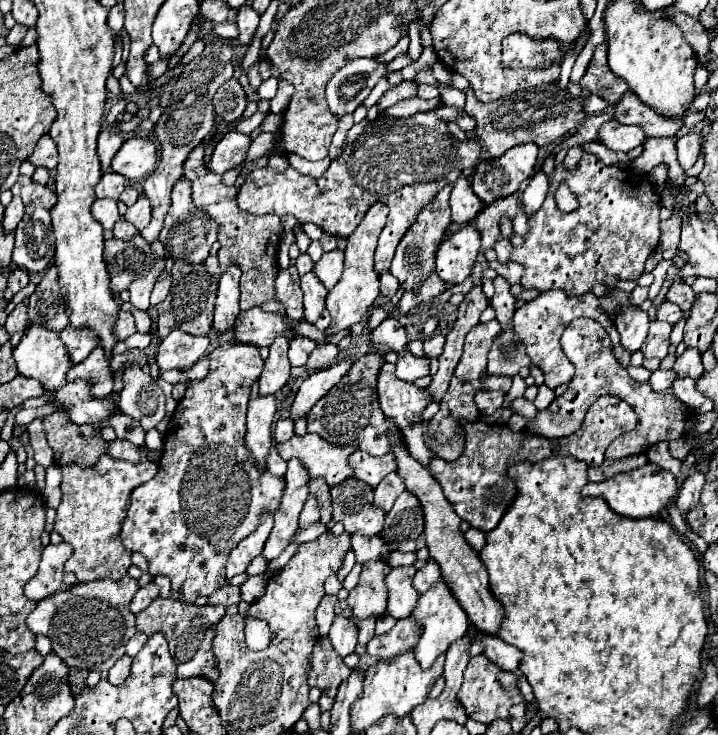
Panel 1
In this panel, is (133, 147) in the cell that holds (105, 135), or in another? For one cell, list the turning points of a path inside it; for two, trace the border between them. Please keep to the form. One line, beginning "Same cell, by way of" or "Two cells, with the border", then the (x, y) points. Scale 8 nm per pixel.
Two cells, with the border (111, 171), (112, 160), (114, 159), (116, 152), (118, 152), (118, 150), (122, 147), (122, 144), (125, 142), (126, 136)

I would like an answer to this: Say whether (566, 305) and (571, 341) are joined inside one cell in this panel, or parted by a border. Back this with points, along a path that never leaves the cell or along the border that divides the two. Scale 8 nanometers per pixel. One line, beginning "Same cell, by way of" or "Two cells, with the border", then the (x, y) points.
Two cells, with the border (575, 369), (562, 350), (560, 344), (562, 334), (575, 319), (591, 318), (597, 322)

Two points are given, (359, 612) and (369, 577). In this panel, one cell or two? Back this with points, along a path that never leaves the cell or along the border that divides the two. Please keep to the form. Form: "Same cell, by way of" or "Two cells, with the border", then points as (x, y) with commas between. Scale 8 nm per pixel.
Same cell, by way of (366, 595)

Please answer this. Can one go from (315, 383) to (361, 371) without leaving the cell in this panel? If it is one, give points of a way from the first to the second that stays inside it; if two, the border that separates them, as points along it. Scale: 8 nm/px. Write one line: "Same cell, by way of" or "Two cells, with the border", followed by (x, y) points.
Two cells, with the border (310, 410), (316, 405), (316, 402), (322, 399), (322, 396), (325, 396), (336, 384), (340, 383), (340, 380), (343, 380), (343, 377), (354, 363)

